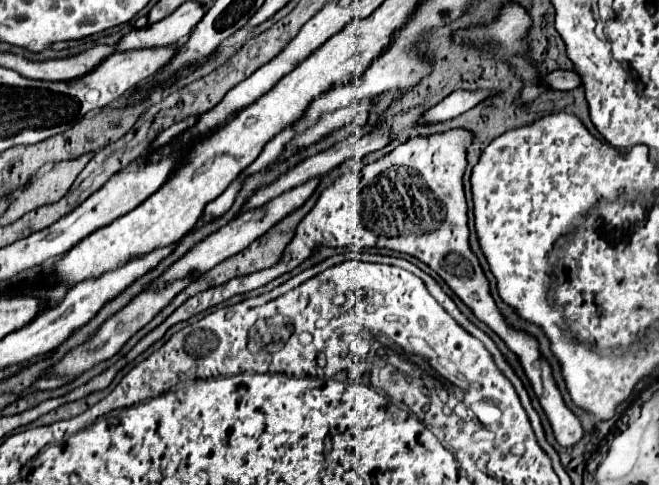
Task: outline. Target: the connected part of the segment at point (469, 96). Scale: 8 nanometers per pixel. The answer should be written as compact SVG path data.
M454 91L444 101L440 101L436 107L426 111L422 121L434 123L434 121L446 121L450 117L458 117L486 97L490 97L486 91Z

